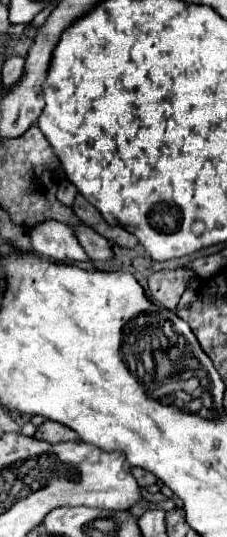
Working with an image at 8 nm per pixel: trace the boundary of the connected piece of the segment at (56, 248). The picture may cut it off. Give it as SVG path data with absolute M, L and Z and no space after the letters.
M41 221L41 225L29 229L29 237L33 249L43 257L59 261L89 261L69 225L61 225L59 221Z

